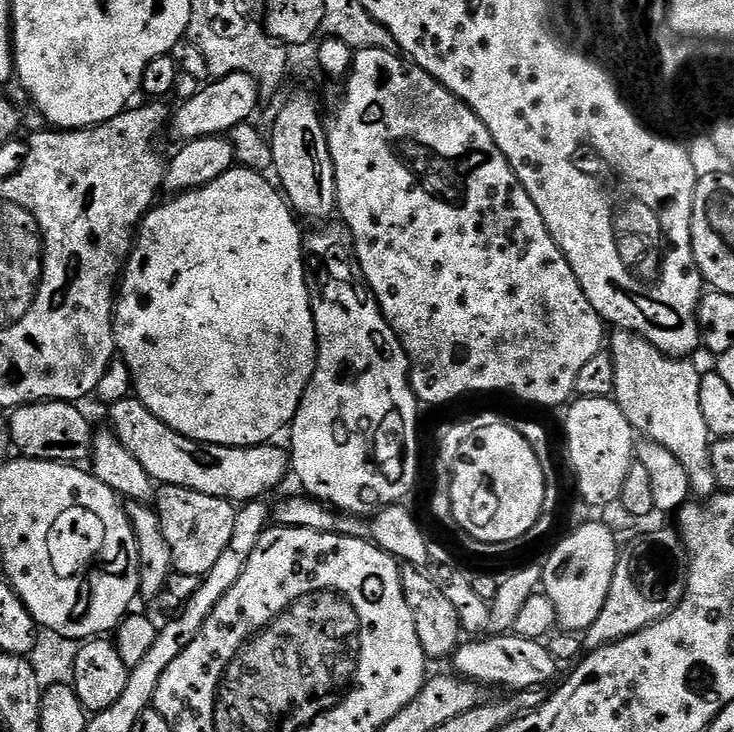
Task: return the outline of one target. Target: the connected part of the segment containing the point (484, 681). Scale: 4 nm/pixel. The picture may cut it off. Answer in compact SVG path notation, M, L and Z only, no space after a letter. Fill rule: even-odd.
M488 634L480 639L461 643L450 657L450 664L456 667L453 669L465 680L475 680L481 686L493 684L496 688L512 688L508 690L536 690L541 687L539 684L548 684L555 678L558 661L547 643L515 634Z

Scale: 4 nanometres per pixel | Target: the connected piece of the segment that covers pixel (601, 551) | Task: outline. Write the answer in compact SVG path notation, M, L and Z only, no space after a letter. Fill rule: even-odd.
M601 520L594 521L594 524L584 524L577 532L572 532L552 553L548 556L548 561L543 561L544 583L542 591L550 598L556 611L557 625L565 633L583 633L598 618L602 612L602 606L606 602L606 594L609 593L610 582L613 580L614 570L617 568L619 560L620 545L618 546L617 533L612 528L605 526Z

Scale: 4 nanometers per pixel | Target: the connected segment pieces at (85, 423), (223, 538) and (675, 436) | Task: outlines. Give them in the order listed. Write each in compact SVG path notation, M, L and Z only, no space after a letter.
M43 400L41 404L24 404L15 409L8 422L15 451L30 460L87 461L92 454L94 427L76 408L67 400Z
M166 484L155 493L154 507L160 515L166 540L170 542L175 571L181 576L207 576L234 538L237 505L198 490Z
M623 330L611 333L610 355L614 362L614 399L630 426L651 443L666 446L686 466L697 497L713 495L718 488L712 465L714 437L702 415L701 369L696 369L691 359L667 356L646 338Z

